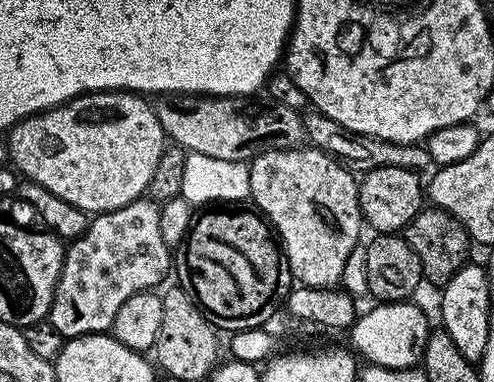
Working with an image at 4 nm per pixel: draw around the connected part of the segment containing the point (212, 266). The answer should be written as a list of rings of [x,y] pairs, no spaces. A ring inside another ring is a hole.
[[[251,200],[212,204],[201,210],[204,211],[200,215],[197,213],[189,224],[188,230],[194,238],[214,236],[220,240],[230,238],[230,242],[216,244],[216,248],[212,246],[212,254],[216,250],[218,258],[210,254],[210,260],[206,262],[198,258],[198,248],[190,244],[190,262],[174,266],[175,281],[217,331],[267,327],[276,309],[287,303],[288,293],[294,285],[280,235]],[[198,262],[202,262],[202,266],[196,266]]]

